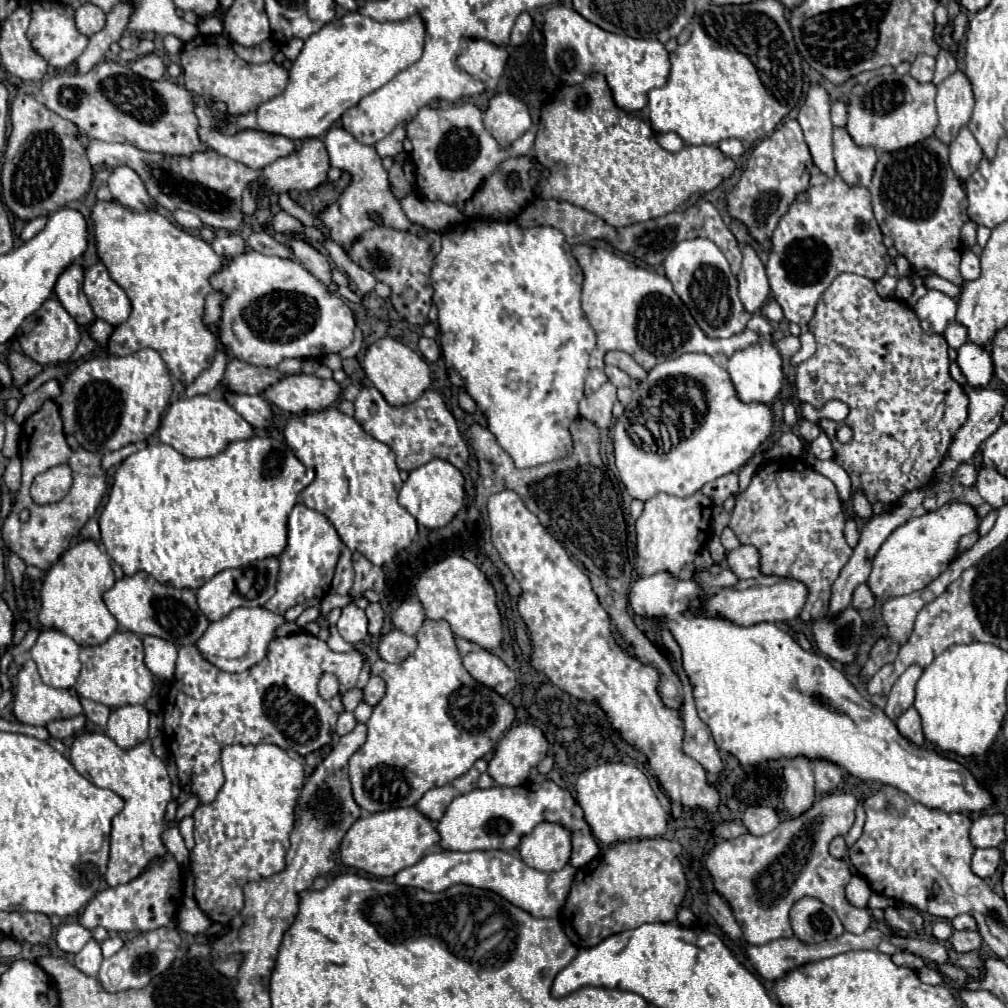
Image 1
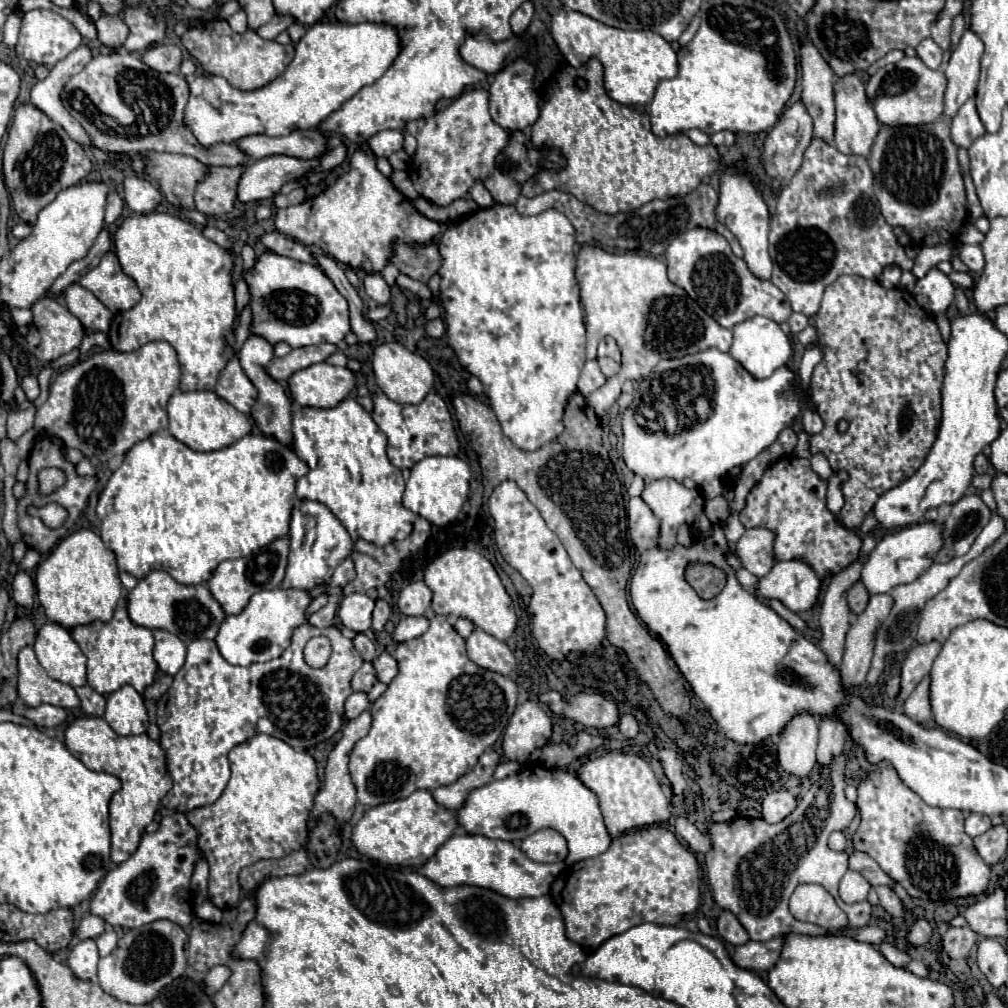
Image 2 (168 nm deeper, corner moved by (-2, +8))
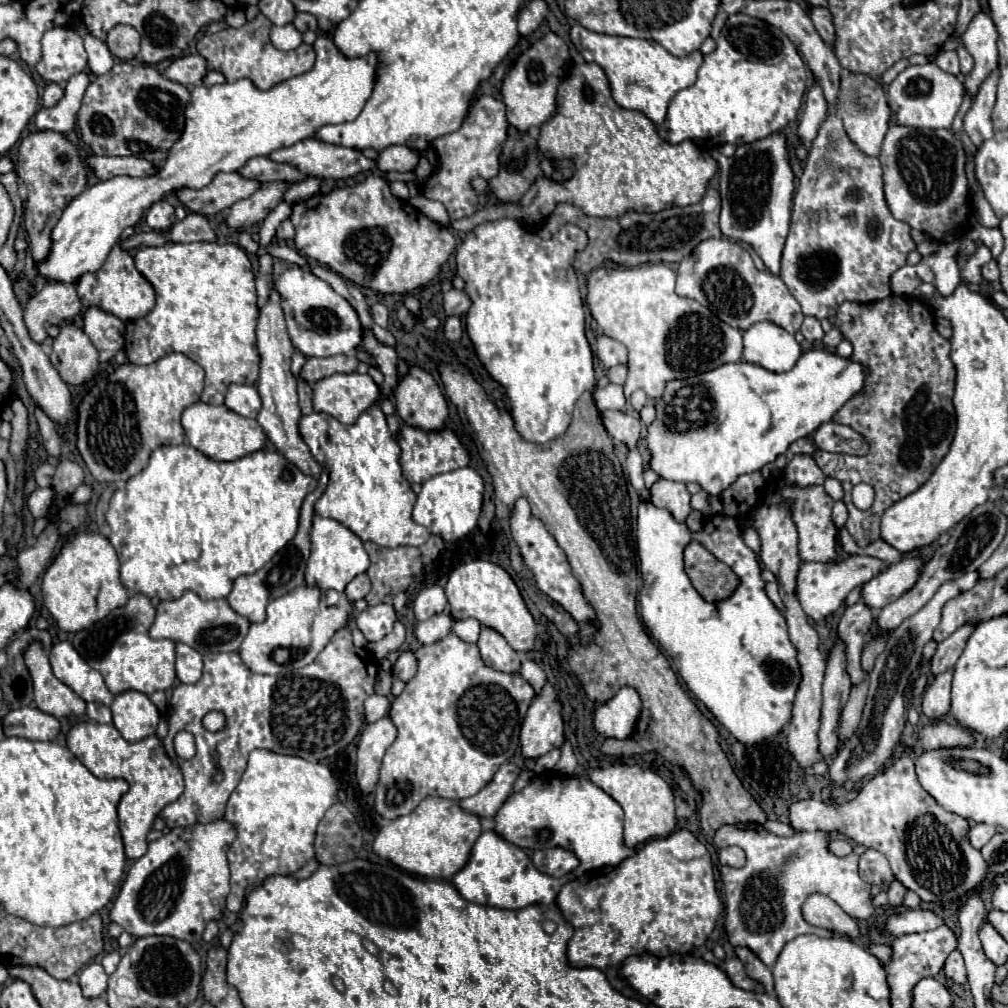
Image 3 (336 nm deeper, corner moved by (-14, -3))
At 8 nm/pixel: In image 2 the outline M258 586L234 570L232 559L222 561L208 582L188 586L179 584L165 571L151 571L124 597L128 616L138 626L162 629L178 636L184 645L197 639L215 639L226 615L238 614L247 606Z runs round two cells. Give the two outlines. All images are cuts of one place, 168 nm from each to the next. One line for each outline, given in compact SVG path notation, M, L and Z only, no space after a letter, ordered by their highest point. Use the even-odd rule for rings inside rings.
M232 559L222 561L205 586L226 615L238 614L247 606L254 592L258 593L256 584L234 570Z
M151 571L124 597L128 616L138 626L149 630L162 629L178 636L184 645L197 639L215 639L226 613L213 598L205 583L188 586L179 584L165 571Z

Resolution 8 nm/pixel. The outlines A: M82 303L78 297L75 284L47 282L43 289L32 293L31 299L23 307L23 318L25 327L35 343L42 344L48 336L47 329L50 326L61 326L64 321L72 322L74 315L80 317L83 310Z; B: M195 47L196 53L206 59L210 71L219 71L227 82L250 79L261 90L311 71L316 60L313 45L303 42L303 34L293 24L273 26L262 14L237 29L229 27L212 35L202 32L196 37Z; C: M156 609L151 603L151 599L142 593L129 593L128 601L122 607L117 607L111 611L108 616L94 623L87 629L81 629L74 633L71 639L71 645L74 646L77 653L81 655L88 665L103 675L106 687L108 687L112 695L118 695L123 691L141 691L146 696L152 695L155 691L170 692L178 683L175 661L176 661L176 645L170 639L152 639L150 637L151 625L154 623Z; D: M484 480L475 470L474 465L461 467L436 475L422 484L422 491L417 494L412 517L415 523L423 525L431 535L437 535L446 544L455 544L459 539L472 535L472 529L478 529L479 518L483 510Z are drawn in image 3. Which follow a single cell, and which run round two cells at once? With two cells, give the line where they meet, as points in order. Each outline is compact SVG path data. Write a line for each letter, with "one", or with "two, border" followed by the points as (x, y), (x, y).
A: one
B: two, border (272, 25), (268, 33), (269, 40), (277, 48), (290, 50), (303, 42)
C: one
D: one

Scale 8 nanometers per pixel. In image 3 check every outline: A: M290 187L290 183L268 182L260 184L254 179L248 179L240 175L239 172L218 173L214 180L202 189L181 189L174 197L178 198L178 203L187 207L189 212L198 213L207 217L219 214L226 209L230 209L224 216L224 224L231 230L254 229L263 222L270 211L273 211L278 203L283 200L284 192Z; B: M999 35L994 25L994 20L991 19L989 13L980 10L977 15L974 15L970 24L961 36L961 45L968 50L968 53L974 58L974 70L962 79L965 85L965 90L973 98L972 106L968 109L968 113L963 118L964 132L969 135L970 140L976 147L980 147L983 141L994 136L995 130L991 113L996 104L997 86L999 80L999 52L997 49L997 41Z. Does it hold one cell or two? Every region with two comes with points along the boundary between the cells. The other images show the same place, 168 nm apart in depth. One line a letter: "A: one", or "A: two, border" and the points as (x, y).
A: two, border (261, 184), (254, 192), (245, 198), (240, 198), (228, 207)
B: two, border (997, 68), (979, 84), (973, 97)

